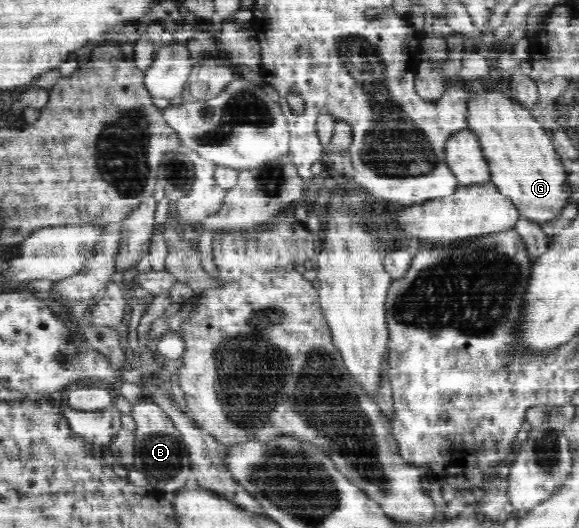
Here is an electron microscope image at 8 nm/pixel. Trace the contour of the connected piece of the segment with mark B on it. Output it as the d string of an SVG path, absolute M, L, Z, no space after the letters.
M151 399L142 400L133 405L133 418L137 423L135 429L136 455L134 467L136 471L142 471L142 475L148 479L152 489L160 491L180 491L186 487L188 475L190 475L190 450L183 434L175 422L171 420L170 414Z

